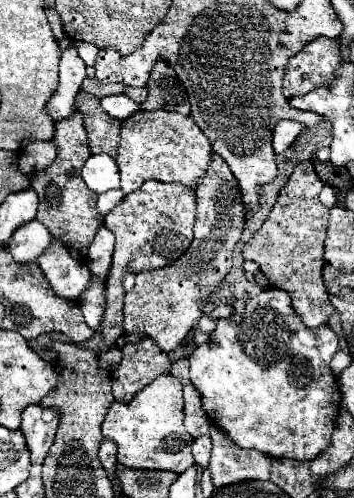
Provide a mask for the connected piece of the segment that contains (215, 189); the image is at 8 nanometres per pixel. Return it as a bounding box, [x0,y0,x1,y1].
[123,155,241,353]

